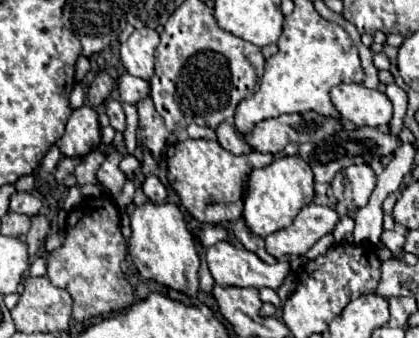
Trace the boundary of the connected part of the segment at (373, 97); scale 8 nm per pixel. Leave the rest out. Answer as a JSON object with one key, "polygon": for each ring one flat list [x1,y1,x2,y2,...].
{"polygon":[[339,84,331,88,331,102,339,114,355,126,383,126,393,116,393,104,387,94,369,90,363,84]]}

